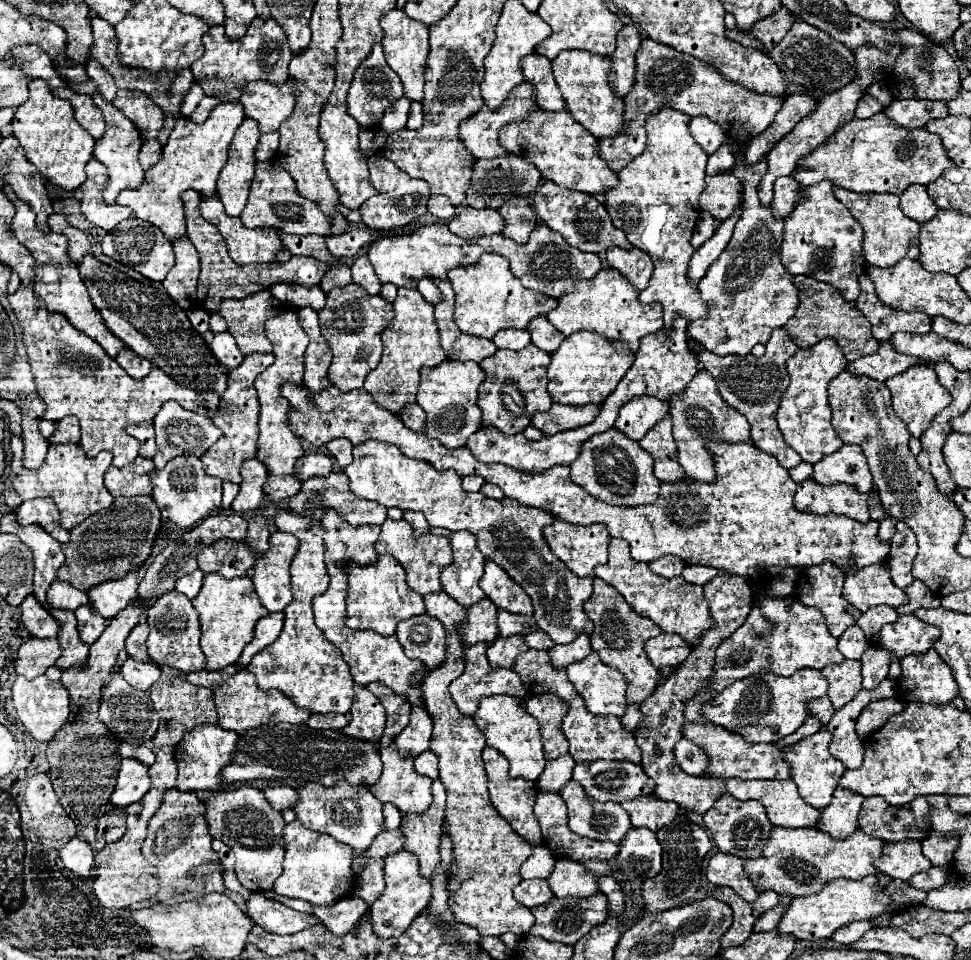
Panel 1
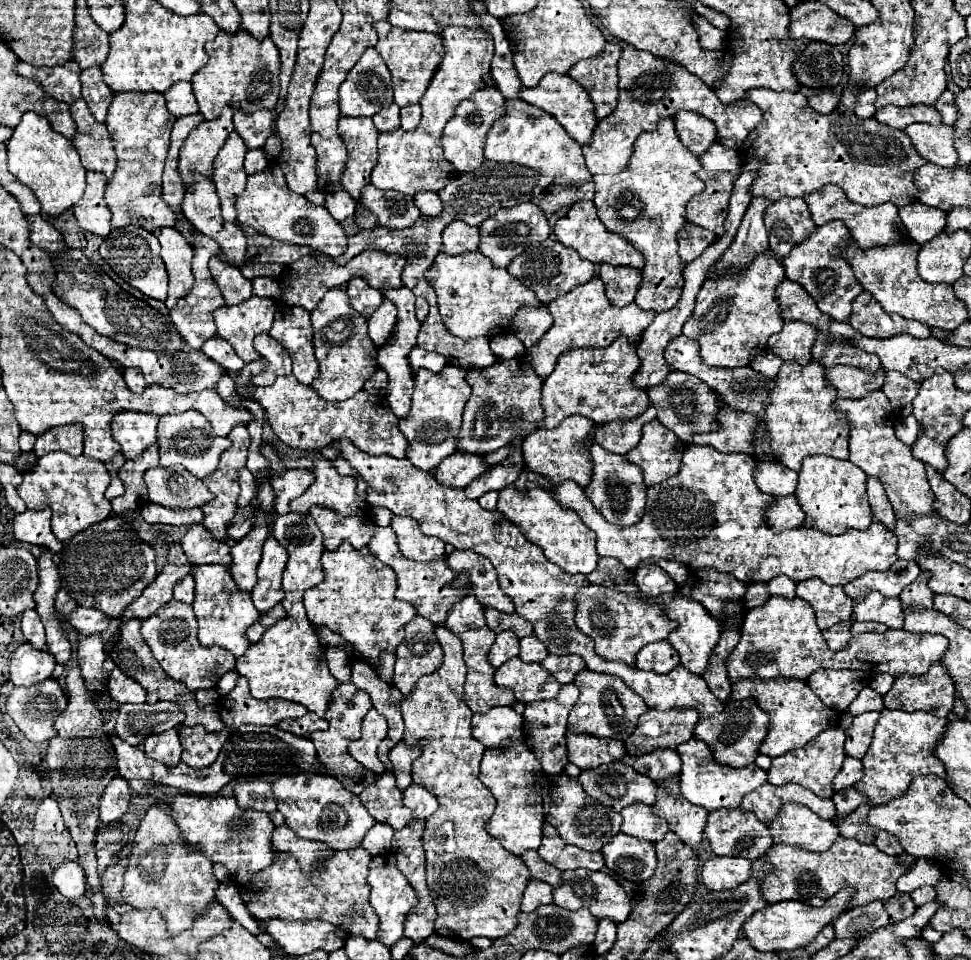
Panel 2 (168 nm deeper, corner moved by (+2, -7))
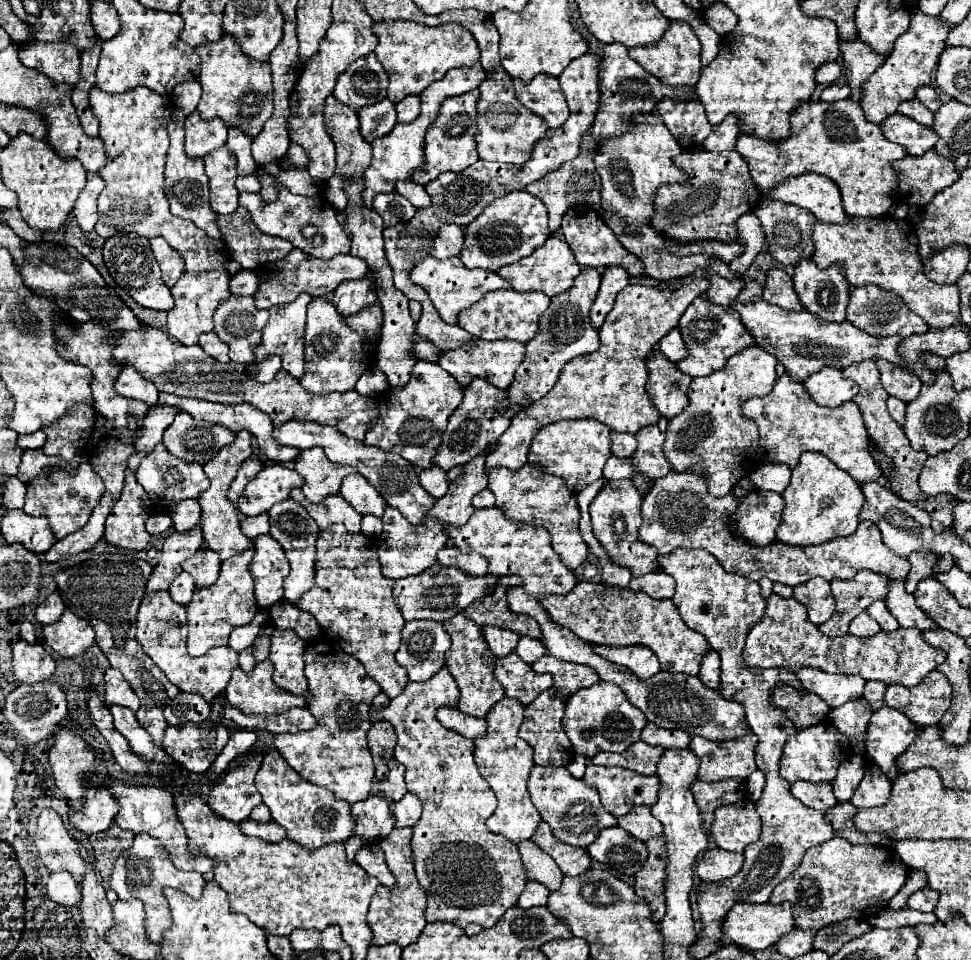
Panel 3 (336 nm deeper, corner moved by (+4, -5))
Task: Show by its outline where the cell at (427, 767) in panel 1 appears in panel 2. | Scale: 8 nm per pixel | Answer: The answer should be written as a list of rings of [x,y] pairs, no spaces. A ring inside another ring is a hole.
[[[412,783],[404,791],[404,805],[412,809],[414,819],[426,819],[438,809],[438,799],[432,797],[432,793],[424,785]]]

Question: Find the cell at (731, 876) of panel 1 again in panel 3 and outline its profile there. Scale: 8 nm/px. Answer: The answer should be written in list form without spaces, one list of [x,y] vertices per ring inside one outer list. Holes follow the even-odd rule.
[[[720,847],[708,849],[702,853],[702,859],[696,865],[696,873],[702,881],[724,881],[734,877],[744,863],[742,853],[730,853]]]

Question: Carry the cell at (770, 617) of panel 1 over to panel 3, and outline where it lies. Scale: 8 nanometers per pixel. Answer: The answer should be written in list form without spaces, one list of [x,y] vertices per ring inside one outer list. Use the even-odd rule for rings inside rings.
[[[770,595],[766,599],[766,617],[754,629],[750,629],[746,637],[746,649],[744,649],[744,661],[750,667],[782,667],[788,671],[798,671],[802,667],[816,667],[826,673],[844,673],[844,675],[860,675],[864,681],[882,681],[886,685],[904,685],[904,687],[916,687],[930,671],[934,671],[940,663],[944,663],[946,653],[942,649],[926,645],[922,631],[918,629],[896,629],[894,633],[880,631],[874,637],[856,637],[856,635],[842,635],[836,639],[826,639],[814,623],[806,617],[806,607],[798,603],[796,599],[784,599],[778,595]]]

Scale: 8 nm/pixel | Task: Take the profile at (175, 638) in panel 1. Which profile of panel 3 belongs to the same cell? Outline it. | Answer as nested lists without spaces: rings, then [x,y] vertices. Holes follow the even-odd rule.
[[[168,591],[146,595],[142,599],[142,605],[140,605],[138,617],[136,617],[136,629],[138,629],[136,639],[142,645],[144,653],[164,671],[168,681],[174,683],[184,693],[202,695],[208,703],[216,695],[224,693],[224,689],[230,681],[232,669],[238,667],[238,653],[230,647],[210,649],[210,653],[206,653],[202,657],[190,657],[186,653],[186,633],[188,633],[186,607],[172,601]]]

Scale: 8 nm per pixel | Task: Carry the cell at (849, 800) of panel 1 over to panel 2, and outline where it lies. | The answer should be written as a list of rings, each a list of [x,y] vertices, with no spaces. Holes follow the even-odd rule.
[[[848,787],[844,791],[842,789],[836,791],[832,801],[836,805],[836,819],[844,819],[852,811],[856,811],[856,807],[860,803],[868,803],[868,799],[864,799],[864,795],[860,795],[858,791],[854,791],[854,787]]]

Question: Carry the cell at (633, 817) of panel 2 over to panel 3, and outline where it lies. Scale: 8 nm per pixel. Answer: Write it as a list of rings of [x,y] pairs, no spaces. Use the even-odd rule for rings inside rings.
[[[638,805],[630,813],[618,819],[618,825],[626,829],[632,837],[640,841],[648,841],[650,837],[662,835],[662,825],[660,821],[650,813],[648,805]]]

